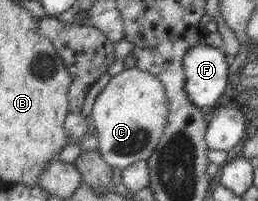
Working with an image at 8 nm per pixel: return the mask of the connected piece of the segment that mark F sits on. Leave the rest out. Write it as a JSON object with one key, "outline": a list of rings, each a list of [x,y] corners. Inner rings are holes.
{"outline":[[[200,43],[185,53],[182,63],[188,99],[202,110],[218,103],[227,88],[231,63],[224,51]]]}

